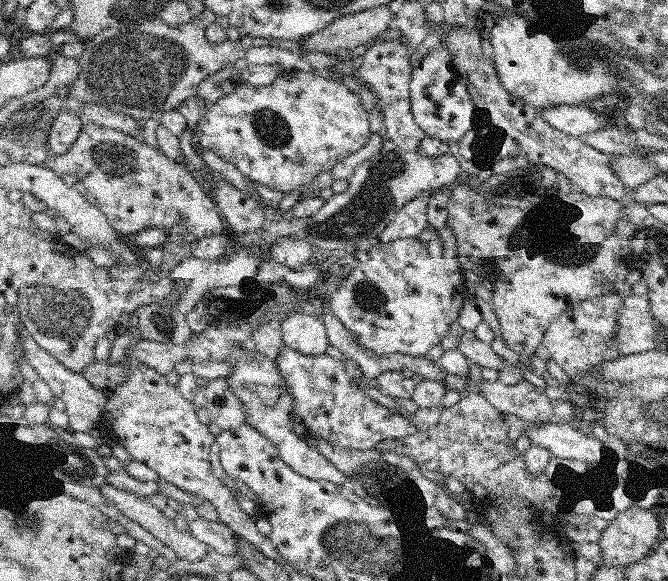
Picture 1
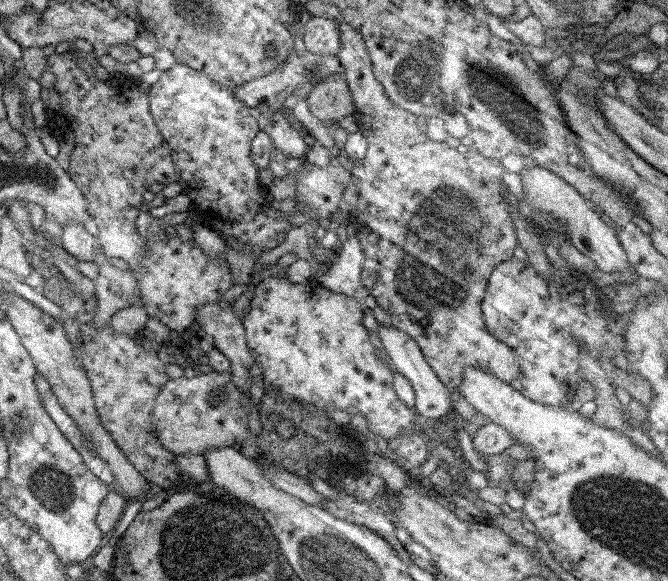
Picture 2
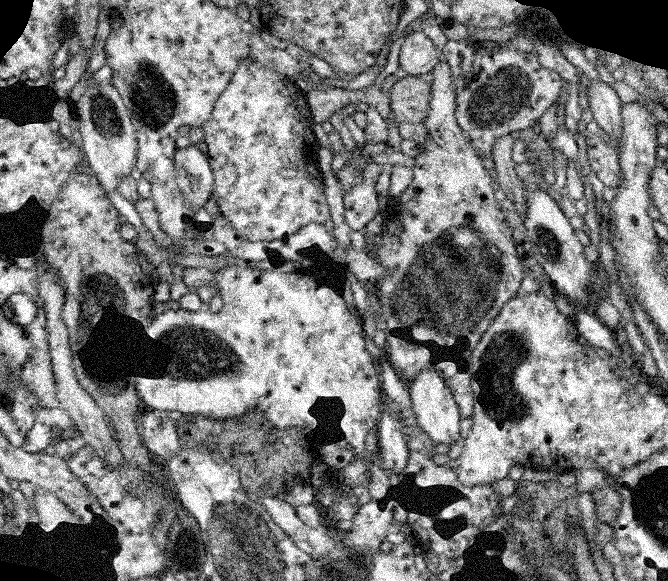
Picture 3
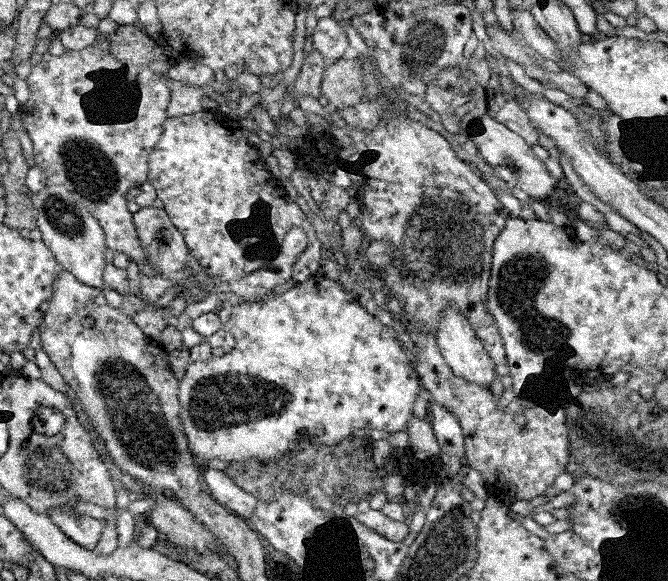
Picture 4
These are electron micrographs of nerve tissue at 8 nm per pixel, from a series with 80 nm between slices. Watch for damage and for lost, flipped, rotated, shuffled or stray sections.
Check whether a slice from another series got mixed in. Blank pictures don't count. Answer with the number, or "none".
1

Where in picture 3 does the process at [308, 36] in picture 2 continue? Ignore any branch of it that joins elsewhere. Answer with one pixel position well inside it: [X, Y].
[418, 56]

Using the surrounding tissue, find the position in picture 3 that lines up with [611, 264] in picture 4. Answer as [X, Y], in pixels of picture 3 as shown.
[602, 366]

